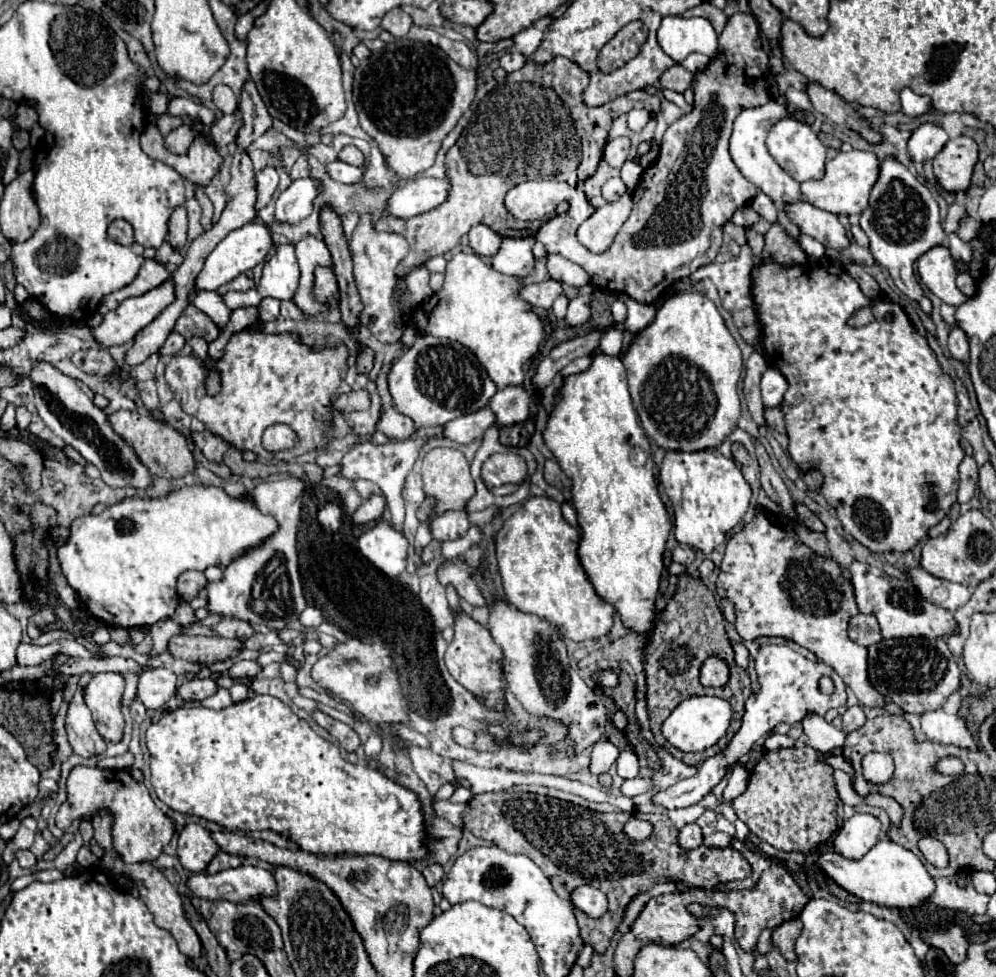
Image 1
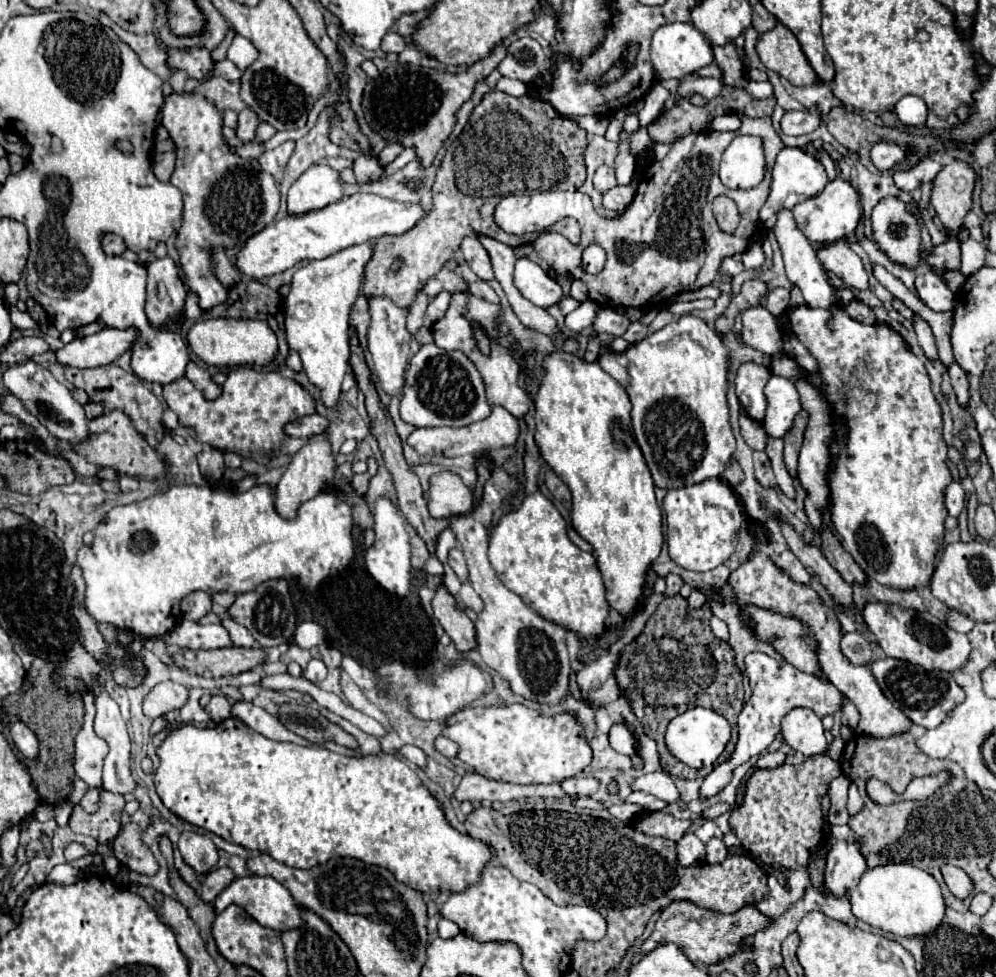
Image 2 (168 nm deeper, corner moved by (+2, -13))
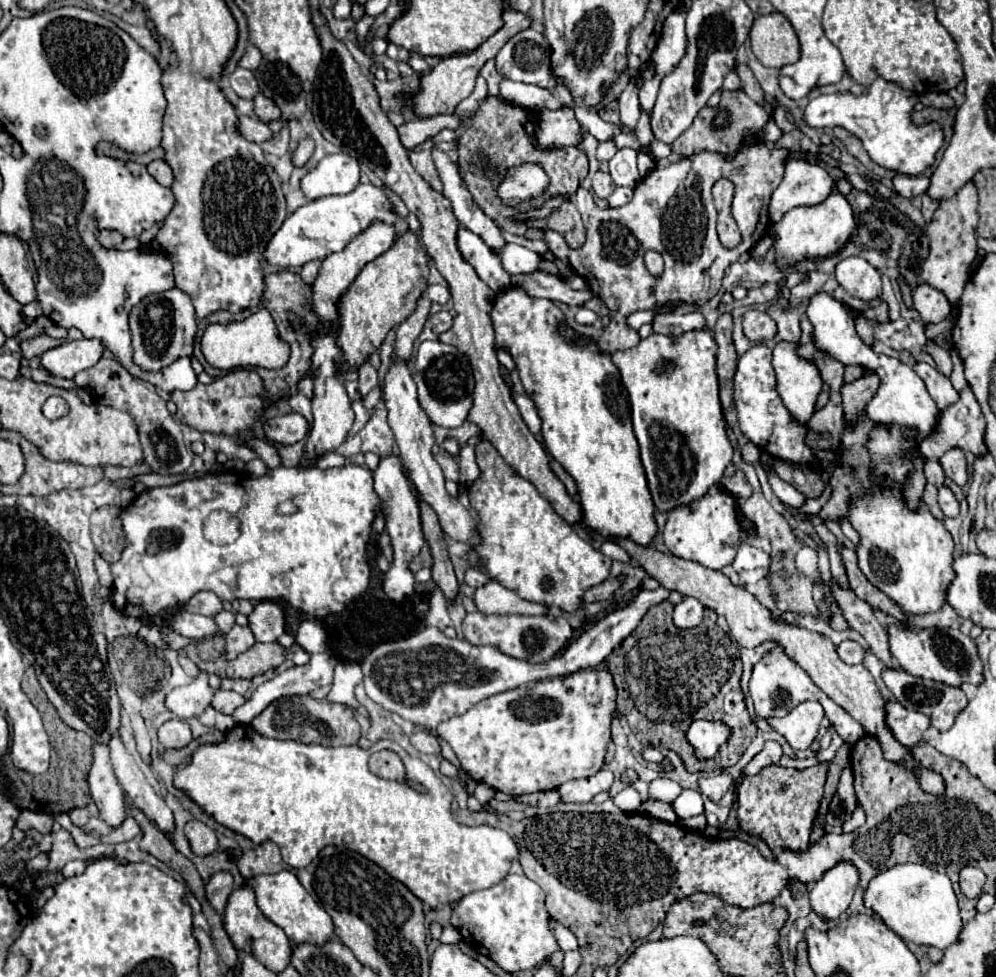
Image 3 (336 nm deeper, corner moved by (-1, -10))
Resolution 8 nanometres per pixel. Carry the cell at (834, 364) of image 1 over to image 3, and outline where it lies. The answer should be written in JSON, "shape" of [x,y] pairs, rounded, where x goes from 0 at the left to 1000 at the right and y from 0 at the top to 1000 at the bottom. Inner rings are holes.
{"shape":[[[881,435],[877,439],[870,460],[874,464],[879,480],[893,490],[868,509],[856,513],[852,533],[864,548],[860,570],[862,582],[868,586],[868,591],[899,619],[903,619],[909,629],[931,629],[943,625],[949,619],[951,603],[959,593],[957,552],[947,535],[941,533],[927,515],[923,525],[915,525],[909,519],[905,496],[915,482],[915,472],[909,470],[909,466],[917,462],[919,455],[921,453],[915,453],[911,445],[895,441],[895,437]]]}

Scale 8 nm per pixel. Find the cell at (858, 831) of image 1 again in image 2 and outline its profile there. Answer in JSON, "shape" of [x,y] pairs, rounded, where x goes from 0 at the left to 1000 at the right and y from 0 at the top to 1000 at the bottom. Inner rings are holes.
{"shape":[[[841,860],[835,864],[829,876],[827,905],[833,917],[847,917],[849,911],[863,903],[865,893],[869,890],[869,878],[863,872],[863,864]]]}

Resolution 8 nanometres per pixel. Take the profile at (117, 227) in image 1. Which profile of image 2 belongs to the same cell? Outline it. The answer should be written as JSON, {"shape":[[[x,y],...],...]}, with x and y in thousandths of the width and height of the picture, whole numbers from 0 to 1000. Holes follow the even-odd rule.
{"shape":[[[106,240],[106,242],[102,244],[102,256],[104,256],[106,260],[110,260],[110,262],[120,262],[120,260],[127,256],[127,250],[124,250],[124,246],[122,246],[120,242],[116,242],[116,240]]]}

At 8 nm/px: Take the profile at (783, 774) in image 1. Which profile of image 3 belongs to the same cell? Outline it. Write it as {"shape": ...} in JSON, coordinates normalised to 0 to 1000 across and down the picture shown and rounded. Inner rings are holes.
{"shape":[[[830,781],[800,789],[788,785],[768,785],[756,795],[746,795],[740,803],[740,838],[746,851],[764,857],[776,871],[794,869],[808,871],[812,867],[812,855],[816,838],[826,816],[826,803],[830,793]]]}

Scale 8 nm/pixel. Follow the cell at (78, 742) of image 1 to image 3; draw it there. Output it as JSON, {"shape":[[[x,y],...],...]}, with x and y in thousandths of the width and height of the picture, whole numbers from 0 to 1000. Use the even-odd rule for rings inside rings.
{"shape":[[[93,763],[93,785],[89,791],[89,806],[93,820],[99,828],[101,838],[111,844],[119,846],[128,832],[123,820],[123,808],[113,791],[113,783],[109,779],[109,765],[107,763]]]}

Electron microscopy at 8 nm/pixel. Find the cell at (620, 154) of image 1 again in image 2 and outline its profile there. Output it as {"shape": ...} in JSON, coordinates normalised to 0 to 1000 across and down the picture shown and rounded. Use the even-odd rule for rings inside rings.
{"shape":[[[602,170],[602,172],[598,174],[598,178],[596,178],[596,190],[598,190],[598,194],[602,194],[604,199],[610,197],[612,192],[616,192],[616,190],[618,190],[618,176],[616,176],[616,172],[612,172],[612,170]]]}

